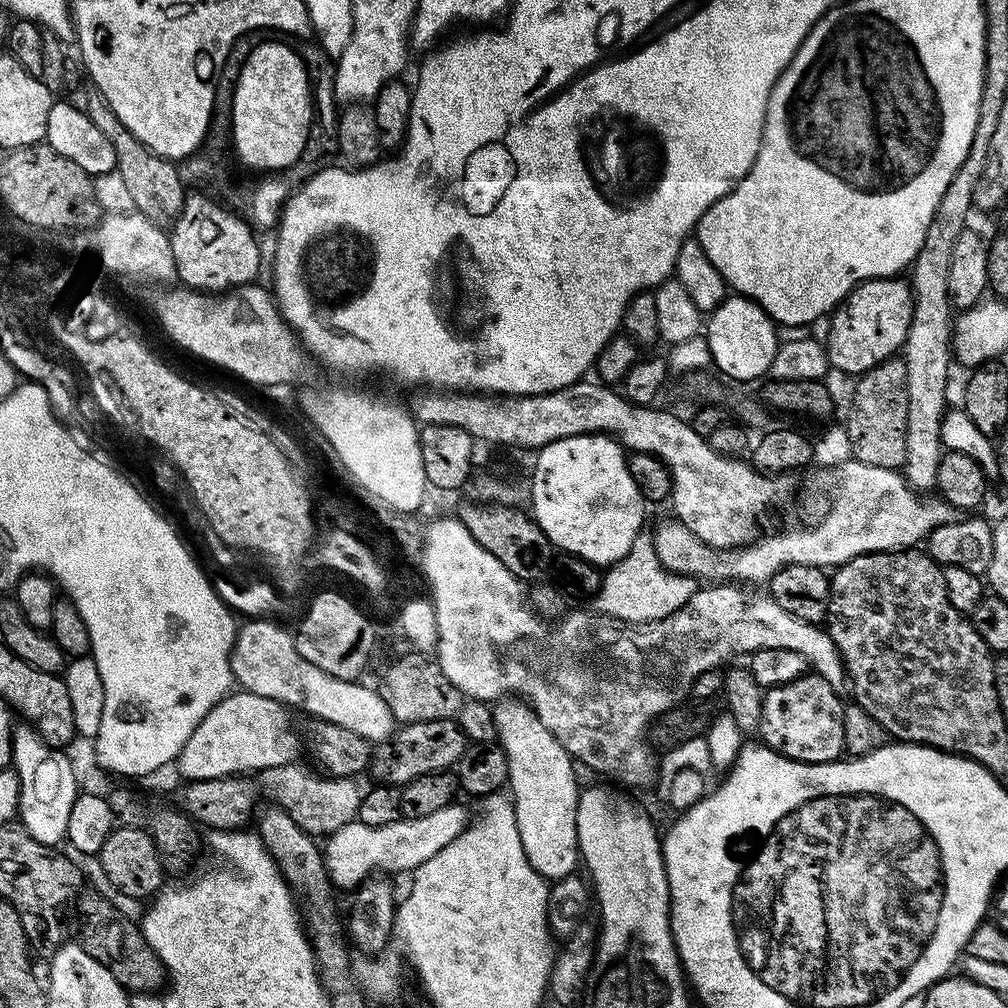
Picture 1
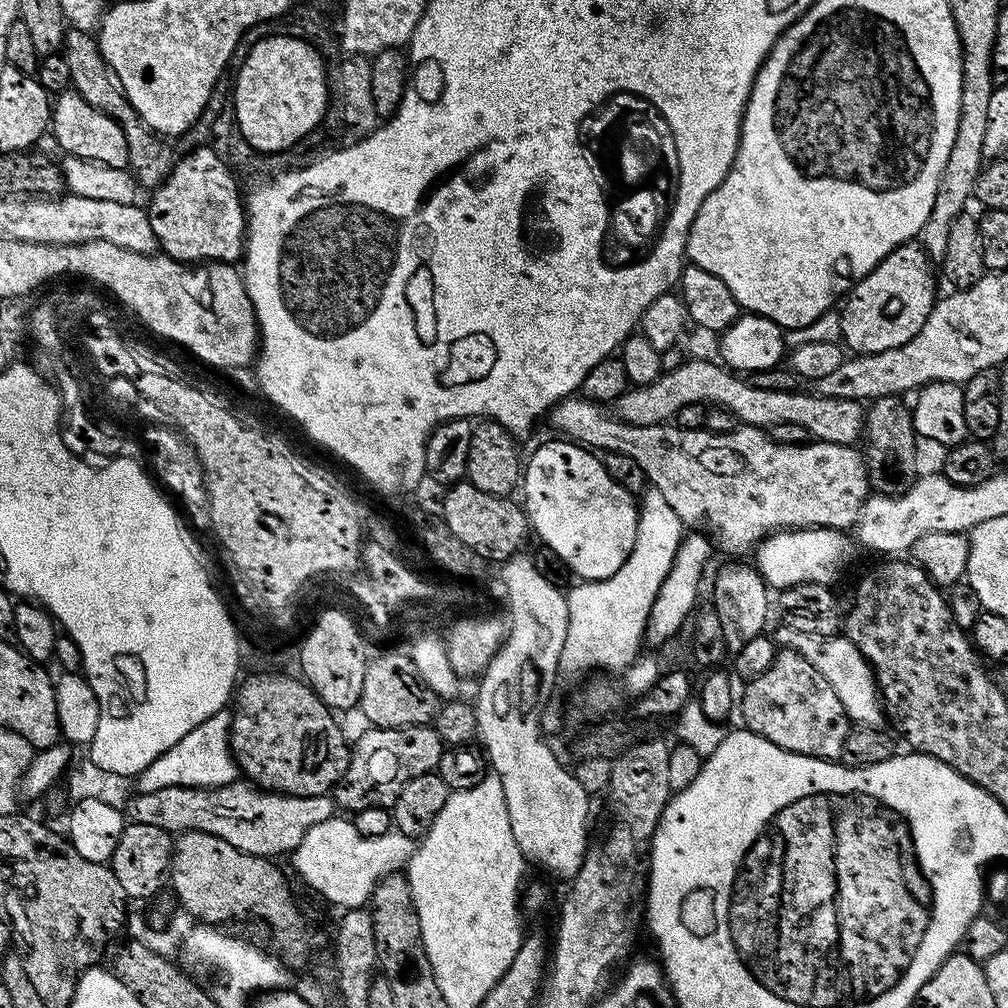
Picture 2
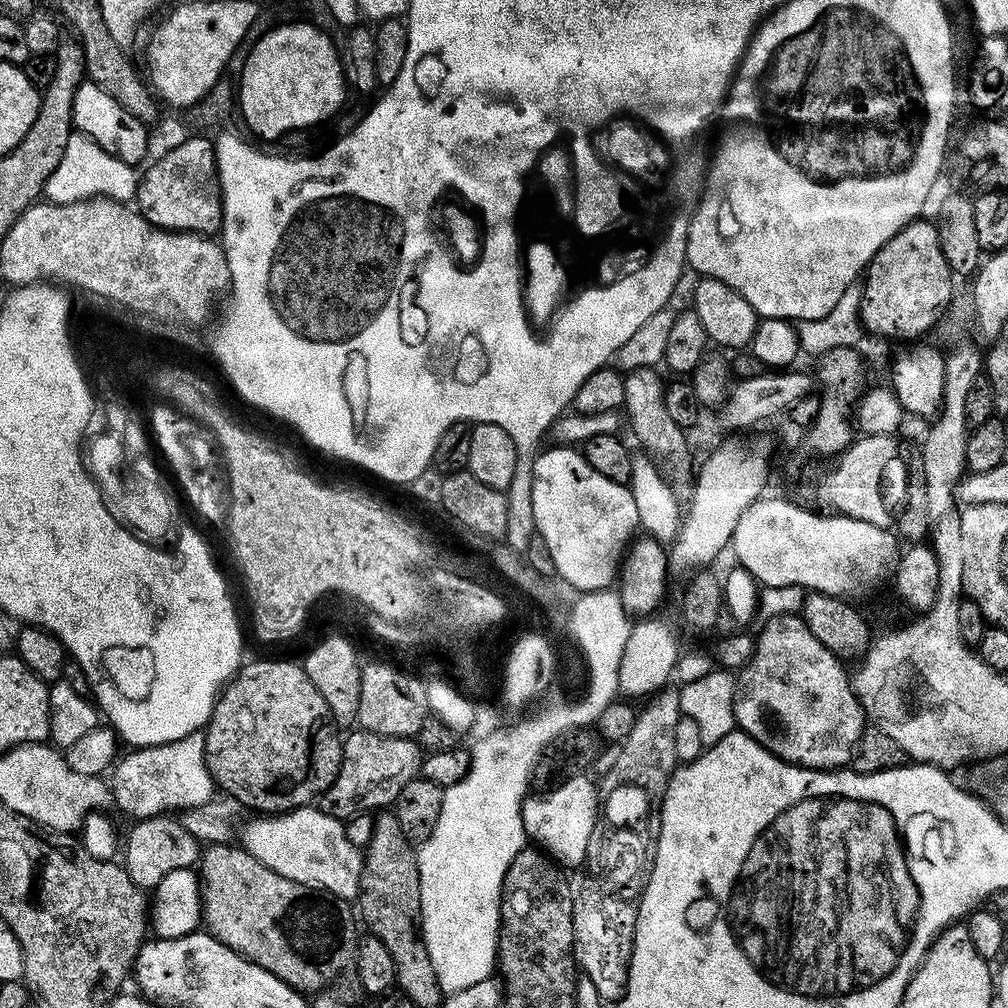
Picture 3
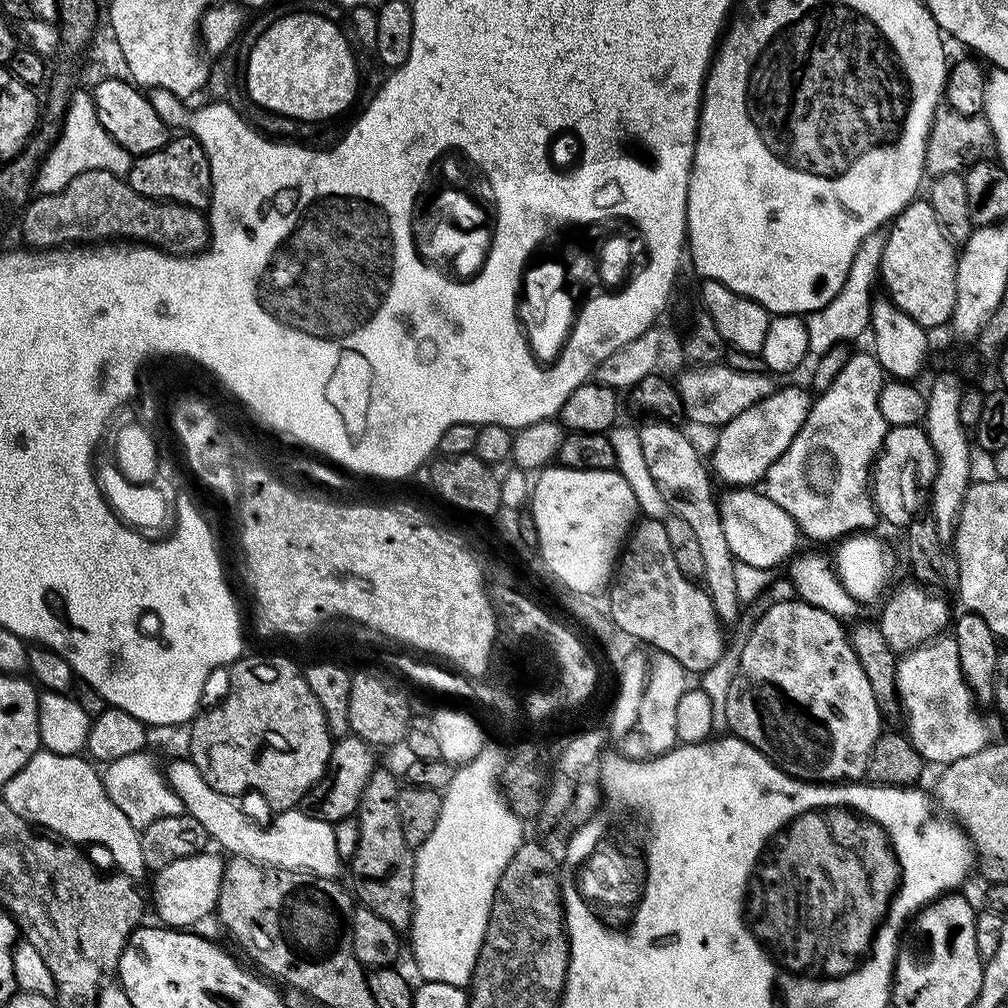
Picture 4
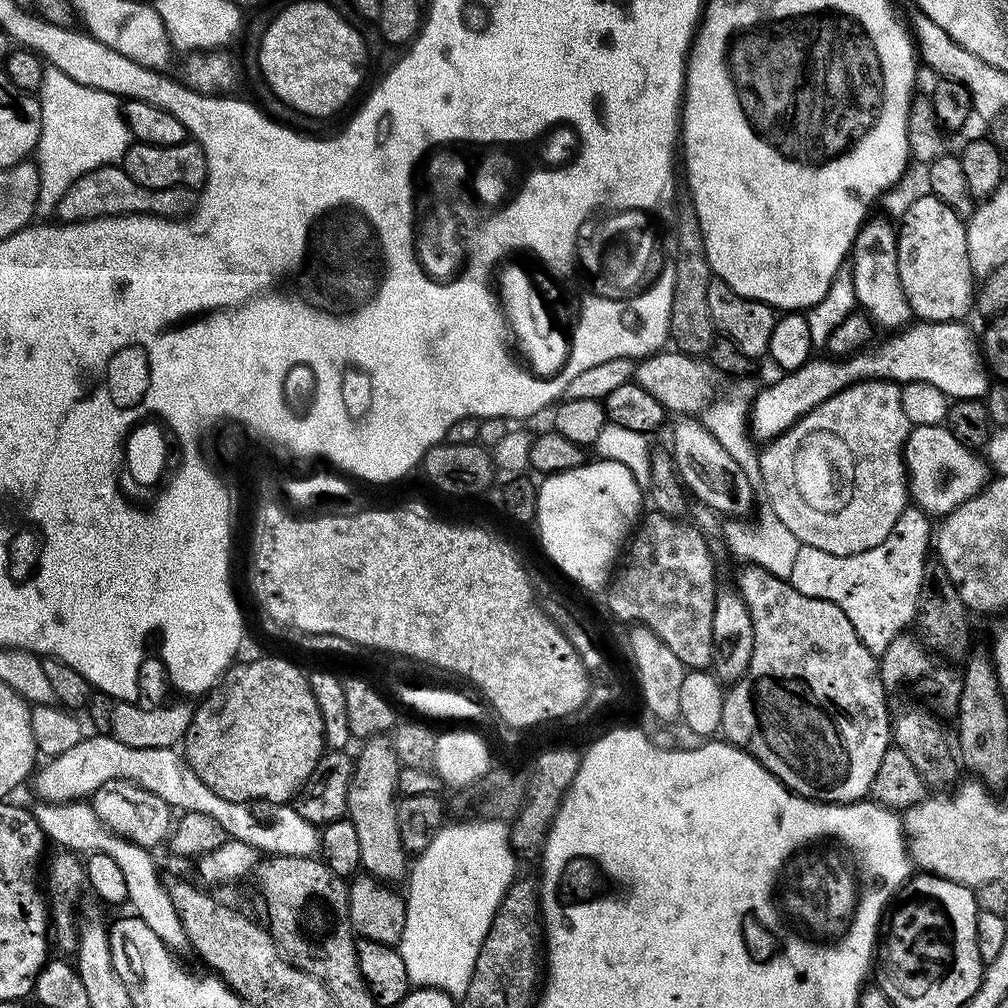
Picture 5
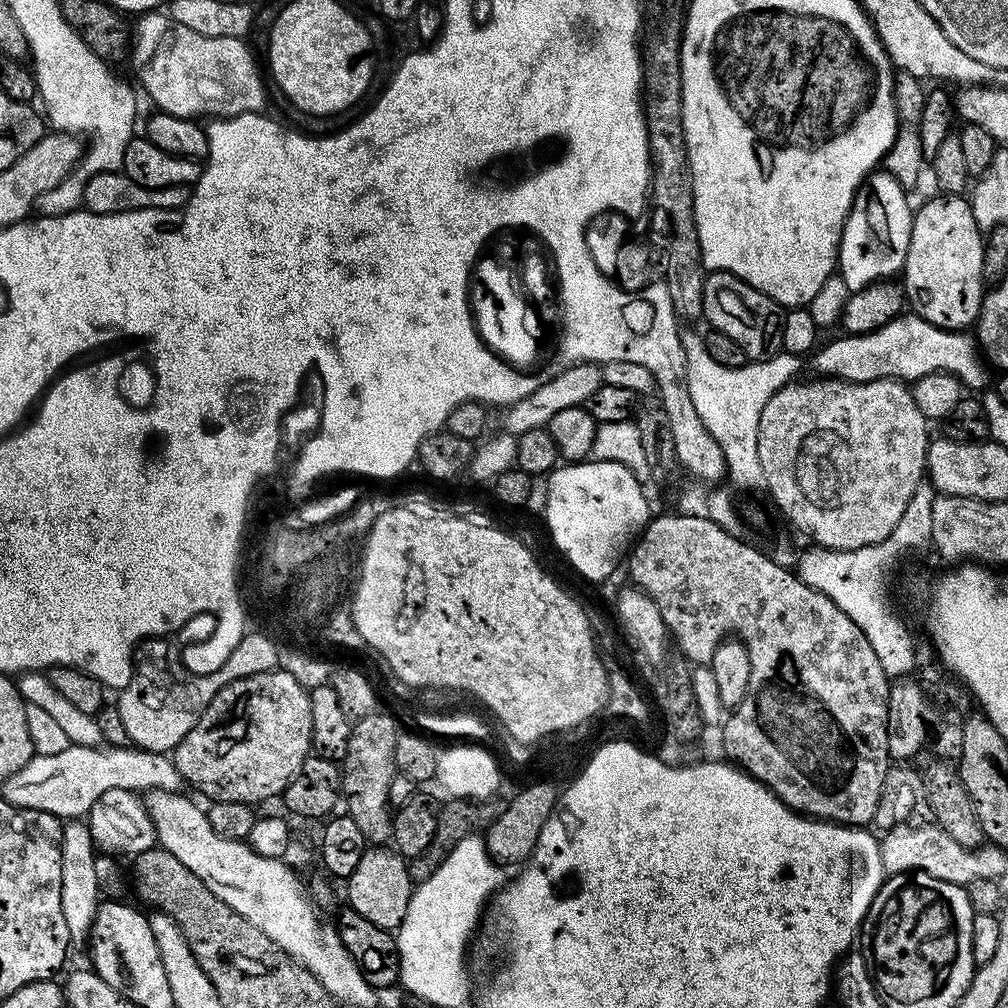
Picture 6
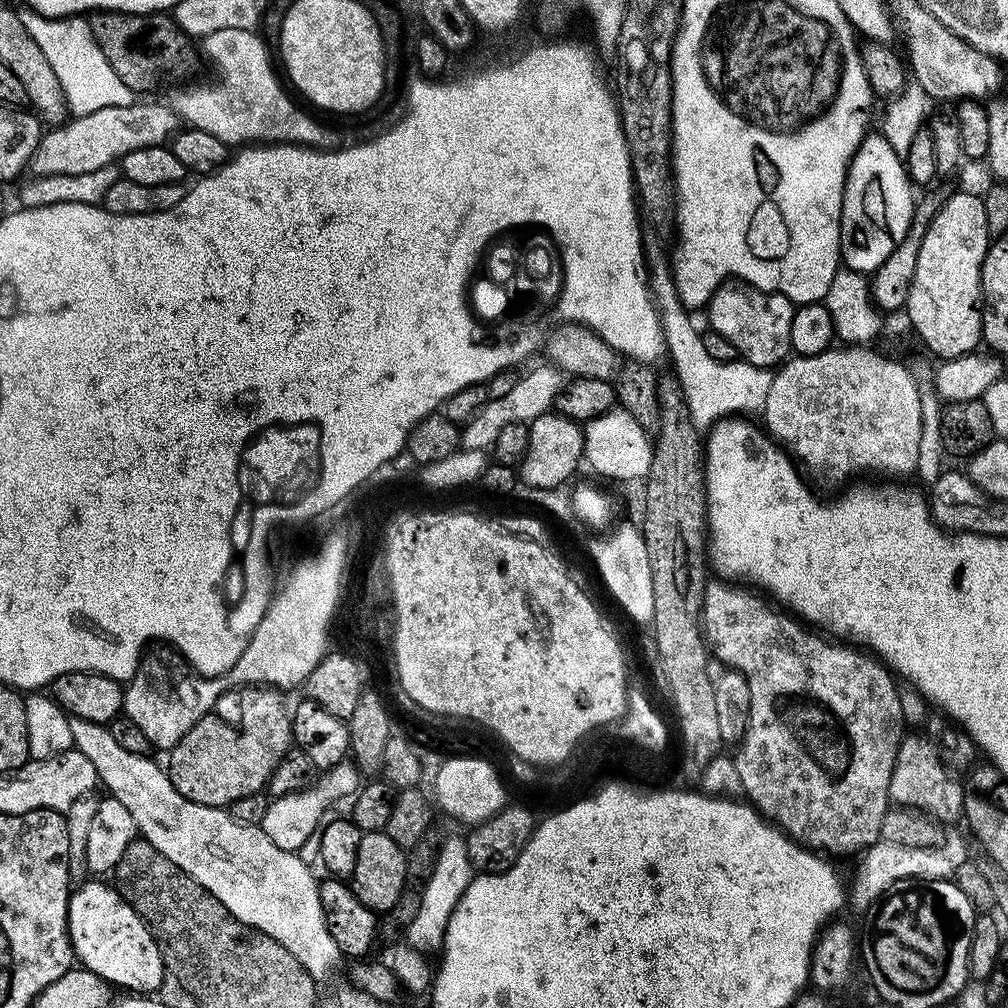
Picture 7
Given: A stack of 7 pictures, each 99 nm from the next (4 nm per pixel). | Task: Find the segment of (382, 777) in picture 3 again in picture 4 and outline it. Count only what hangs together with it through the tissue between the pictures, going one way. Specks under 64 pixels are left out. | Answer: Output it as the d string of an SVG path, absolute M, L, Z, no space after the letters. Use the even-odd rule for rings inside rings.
M351 734L339 737L332 745L322 778L304 795L303 811L331 825L339 820L355 817L356 808L360 805L360 799L366 790L366 782L370 782L372 773L378 768L375 754L377 755L373 745L367 744L362 738Z

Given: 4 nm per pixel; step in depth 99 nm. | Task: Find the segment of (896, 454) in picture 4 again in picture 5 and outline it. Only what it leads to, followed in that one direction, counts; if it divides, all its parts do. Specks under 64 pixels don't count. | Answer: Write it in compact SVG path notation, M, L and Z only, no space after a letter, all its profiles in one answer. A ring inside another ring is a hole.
M944 424L913 425L902 455L908 474L909 499L915 507L934 518L947 516L962 502L976 496L989 483L992 474L988 462L979 453L958 442Z

